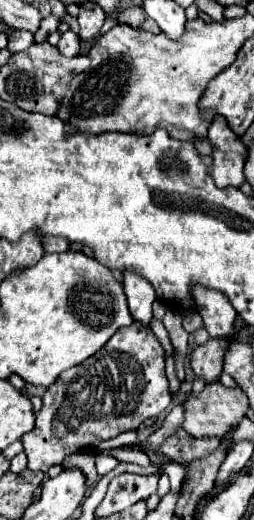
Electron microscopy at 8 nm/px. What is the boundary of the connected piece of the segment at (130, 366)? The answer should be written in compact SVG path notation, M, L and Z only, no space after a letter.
M134 321L130 327L118 329L112 339L100 349L96 355L86 359L84 363L60 373L60 377L46 389L42 395L42 409L36 413L36 425L22 437L24 453L28 455L28 469L32 471L48 471L52 465L60 465L64 457L98 447L96 443L110 441L112 437L138 429L146 419L158 417L170 405L172 397L168 391L168 381L164 373L164 349L158 339L150 331L150 327Z

